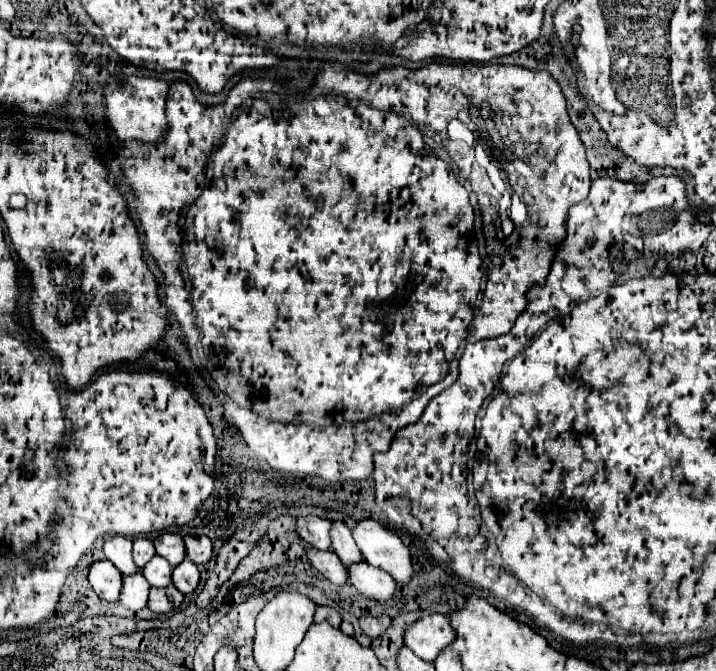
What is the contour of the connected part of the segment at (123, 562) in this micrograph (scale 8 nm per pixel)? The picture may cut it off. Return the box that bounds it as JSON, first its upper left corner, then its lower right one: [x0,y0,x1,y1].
[104,537,138,575]

